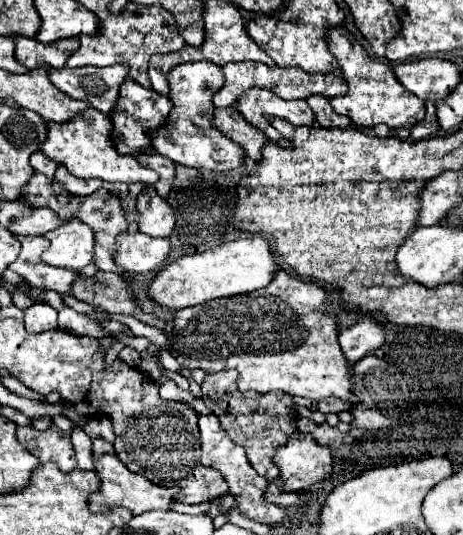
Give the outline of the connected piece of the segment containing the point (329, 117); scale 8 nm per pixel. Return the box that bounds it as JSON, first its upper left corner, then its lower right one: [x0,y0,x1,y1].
[307,95,351,127]

